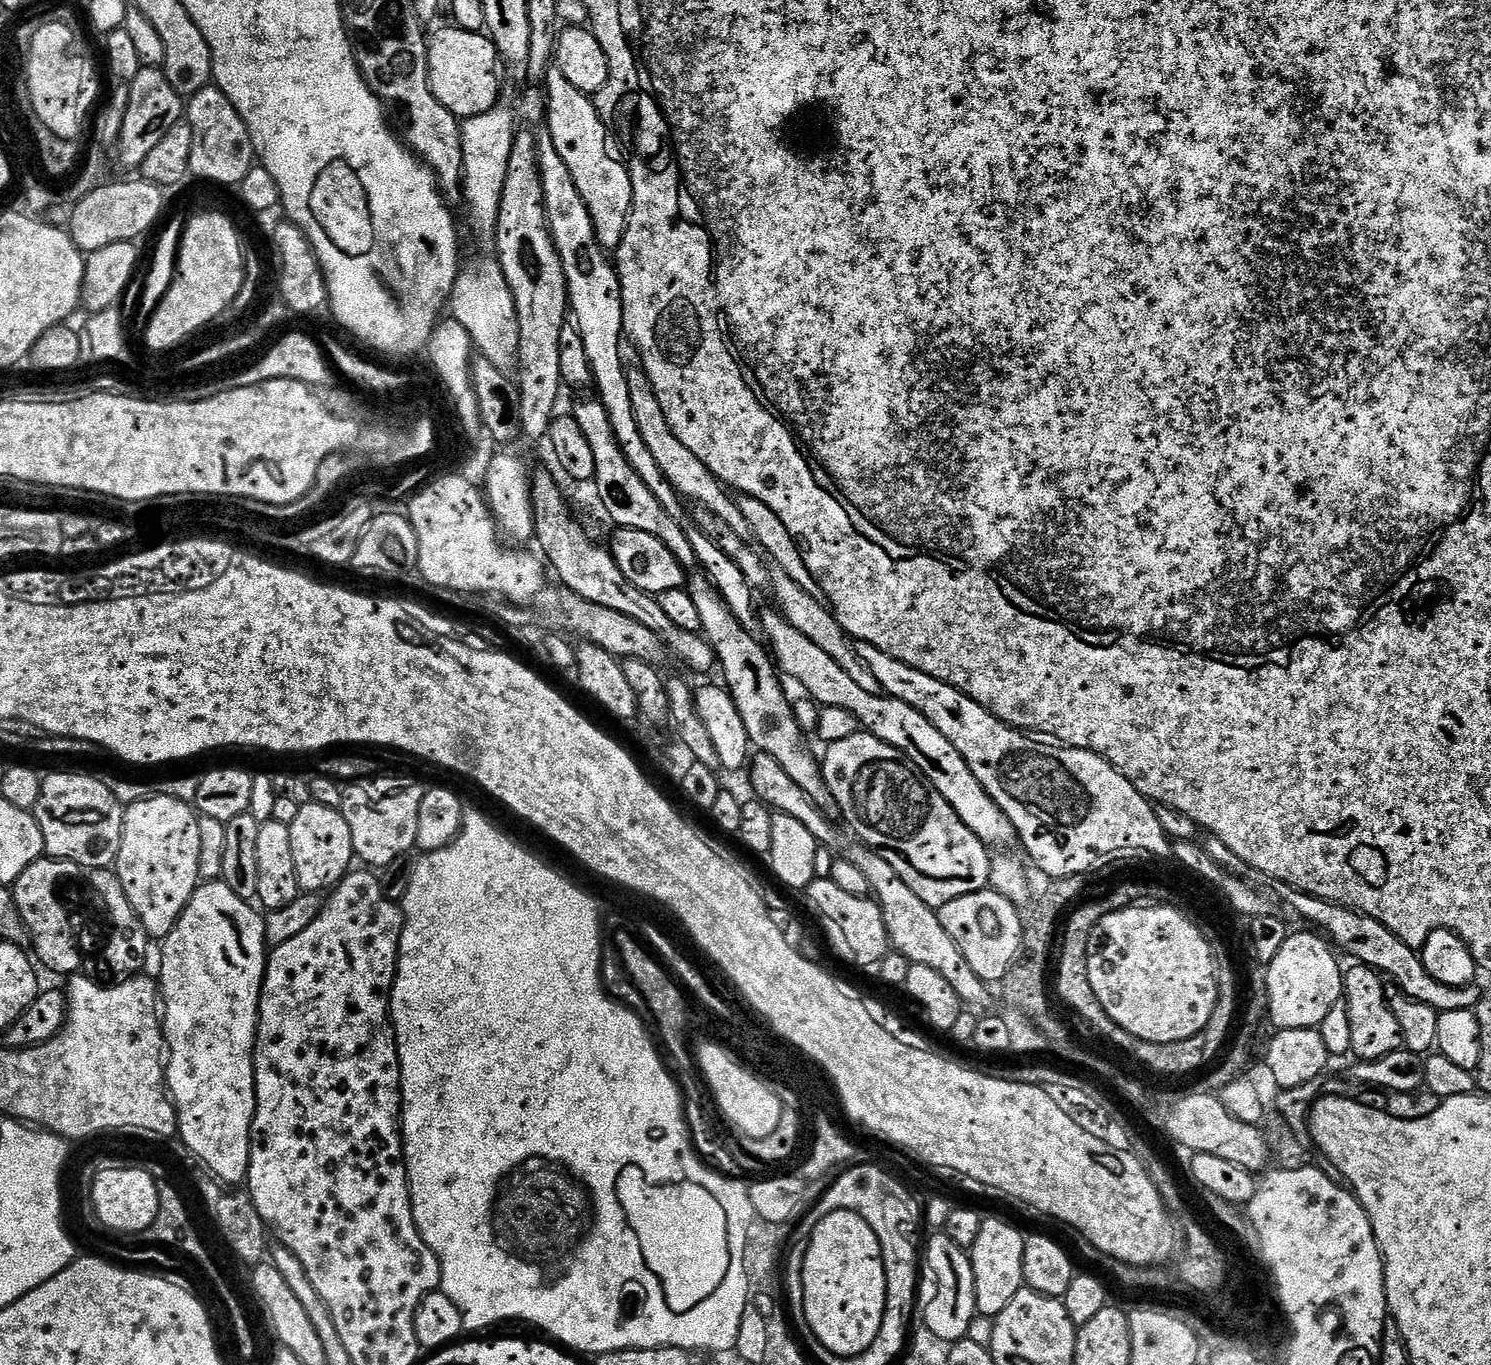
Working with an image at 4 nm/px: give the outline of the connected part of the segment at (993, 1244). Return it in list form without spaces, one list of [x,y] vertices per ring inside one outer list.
[[[988,1216],[982,1222],[982,1230],[978,1234],[978,1242],[970,1249],[974,1266],[974,1282],[976,1283],[976,1310],[981,1316],[995,1318],[1010,1306],[1014,1294],[1025,1287],[1024,1282],[1024,1241],[1025,1233],[1020,1233],[1012,1224],[999,1220],[996,1216]]]

